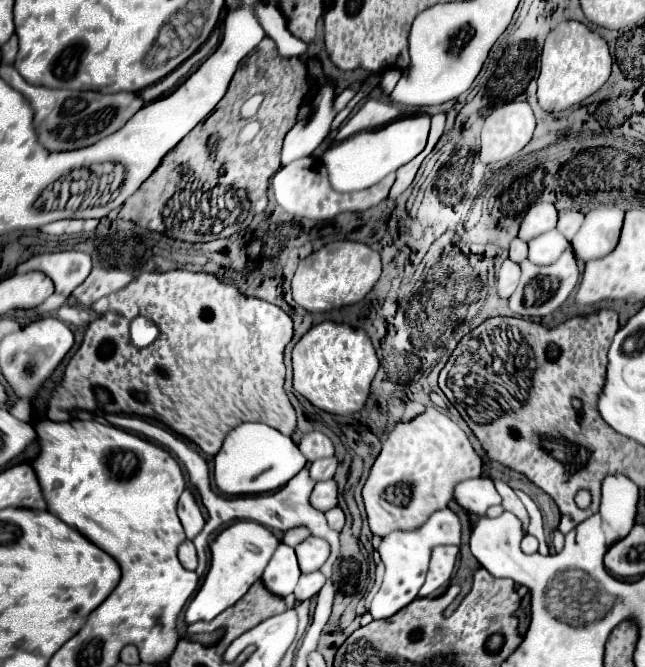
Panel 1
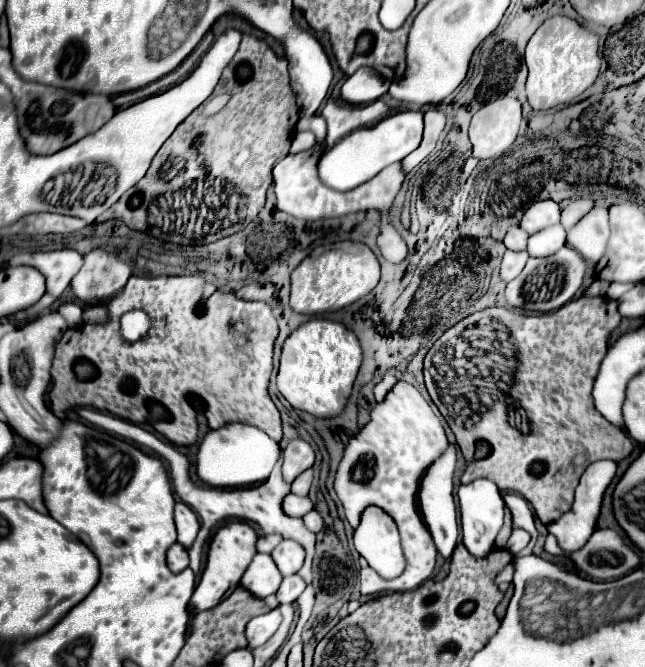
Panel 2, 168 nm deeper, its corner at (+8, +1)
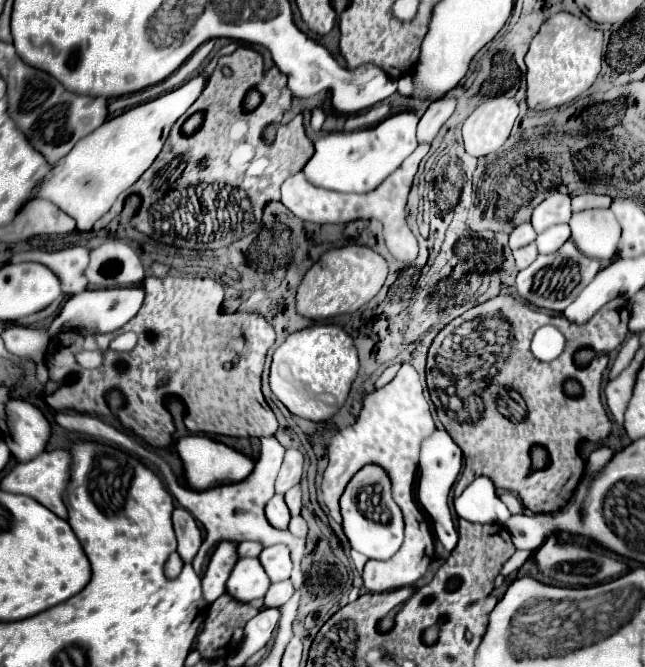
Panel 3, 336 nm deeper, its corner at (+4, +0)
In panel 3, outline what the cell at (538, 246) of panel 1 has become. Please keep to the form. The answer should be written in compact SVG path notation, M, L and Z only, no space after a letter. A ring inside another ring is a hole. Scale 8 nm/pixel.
M554 225L536 237L536 245L540 253L552 253L552 251L558 251L568 239L570 239L570 227Z

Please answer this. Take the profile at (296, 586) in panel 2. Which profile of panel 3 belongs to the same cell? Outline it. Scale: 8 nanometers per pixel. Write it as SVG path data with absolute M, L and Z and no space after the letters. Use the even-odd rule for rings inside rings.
M288 579L280 583L272 583L264 595L264 607L282 607L292 597L292 593L294 593L294 587Z

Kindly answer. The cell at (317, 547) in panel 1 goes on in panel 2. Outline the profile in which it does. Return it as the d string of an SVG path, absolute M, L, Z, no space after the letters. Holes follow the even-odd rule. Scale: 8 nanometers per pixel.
M282 540L276 546L276 550L272 550L272 558L274 558L278 570L284 576L290 576L302 568L304 558L306 558L306 550L294 540Z

